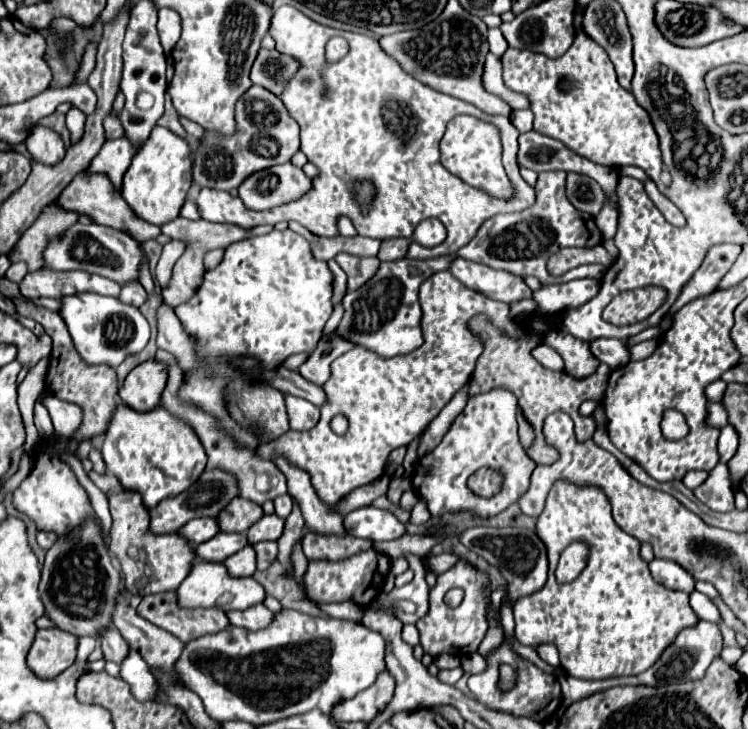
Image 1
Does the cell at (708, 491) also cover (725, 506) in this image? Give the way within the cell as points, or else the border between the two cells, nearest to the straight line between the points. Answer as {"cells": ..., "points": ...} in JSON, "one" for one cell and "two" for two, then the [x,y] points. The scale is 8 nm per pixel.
{"cells":"one","points":[[719,505]]}

